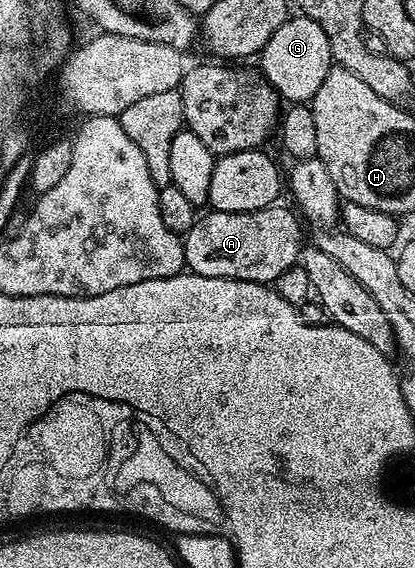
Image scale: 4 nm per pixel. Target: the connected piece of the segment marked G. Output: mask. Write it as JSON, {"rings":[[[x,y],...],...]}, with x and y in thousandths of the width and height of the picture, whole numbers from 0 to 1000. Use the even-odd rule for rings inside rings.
{"rings":[[[730,28],[696,30],[692,39],[641,70],[636,86],[622,97],[624,129],[658,151],[677,174],[704,183],[742,183],[776,155],[776,141],[805,114],[795,92],[795,70],[786,70],[786,56],[757,42],[757,35]]]}

